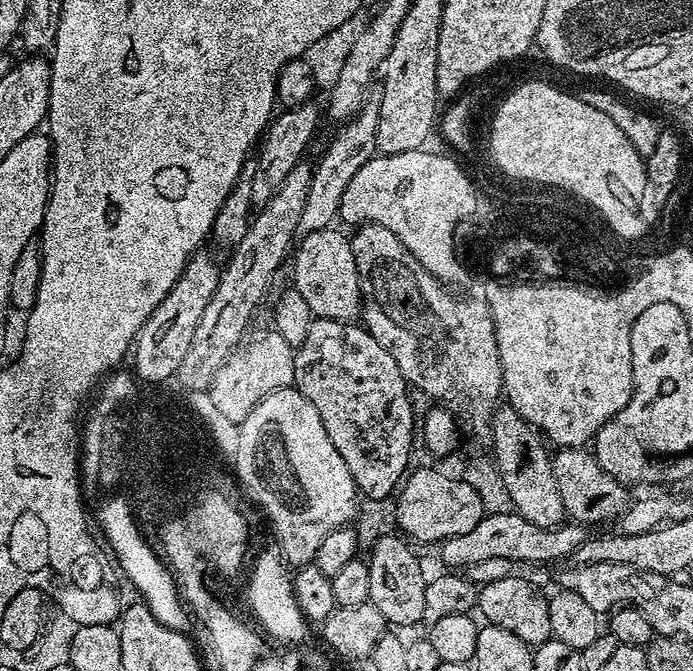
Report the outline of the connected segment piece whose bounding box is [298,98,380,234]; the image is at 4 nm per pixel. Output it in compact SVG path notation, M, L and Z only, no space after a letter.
M376 98L365 99L359 112L343 125L332 145L325 152L320 161L315 161L312 174L312 186L306 200L306 210L302 210L302 218L298 222L298 233L307 234L329 227L340 214L342 194L346 194L346 186L377 155L378 124L380 122L380 101Z

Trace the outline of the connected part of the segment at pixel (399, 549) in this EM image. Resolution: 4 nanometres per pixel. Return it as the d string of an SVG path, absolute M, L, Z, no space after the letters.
M391 534L384 536L372 544L370 548L372 557L367 557L366 560L368 569L370 570L370 594L368 595L368 599L382 610L385 621L387 621L389 625L416 623L419 625L424 618L428 580L426 579L426 575L424 576L424 568L420 565L420 560L416 557L416 552L411 546L413 547L403 535Z

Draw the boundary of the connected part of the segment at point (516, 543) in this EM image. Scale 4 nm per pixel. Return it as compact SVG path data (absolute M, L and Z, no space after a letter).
M515 510L485 515L484 519L466 534L443 541L439 545L440 556L449 564L449 569L464 570L469 564L486 562L486 558L510 558L523 560L558 560L562 556L571 557L576 548L589 539L590 532L583 523L565 522L555 526L535 525Z

